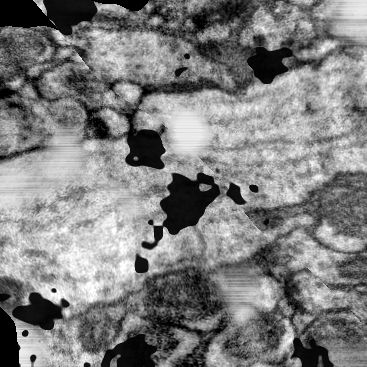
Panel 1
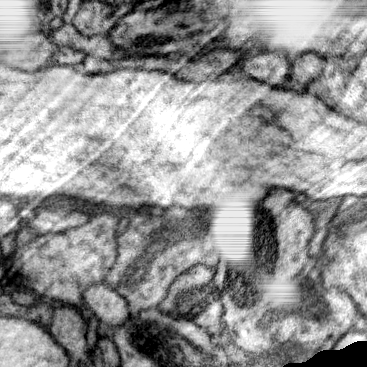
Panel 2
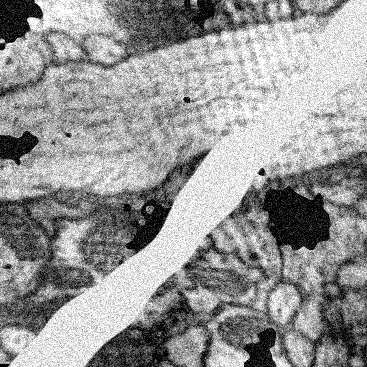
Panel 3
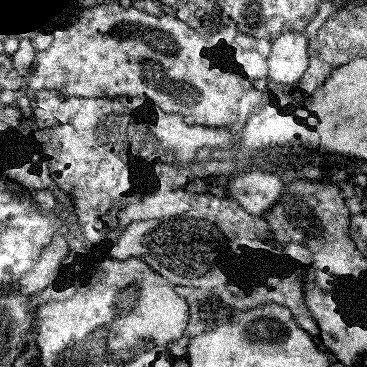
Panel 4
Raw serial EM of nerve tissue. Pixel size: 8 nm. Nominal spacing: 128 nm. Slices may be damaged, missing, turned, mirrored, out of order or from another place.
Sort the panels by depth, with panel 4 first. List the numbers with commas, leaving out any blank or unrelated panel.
4, 2, 3, 1

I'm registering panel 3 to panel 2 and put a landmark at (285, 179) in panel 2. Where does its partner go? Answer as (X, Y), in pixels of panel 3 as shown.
(83, 162)

